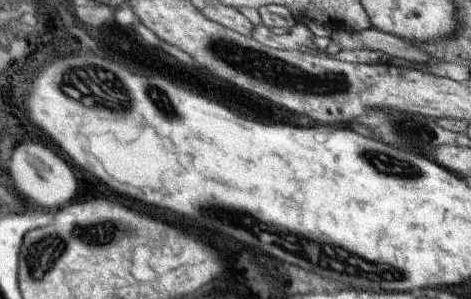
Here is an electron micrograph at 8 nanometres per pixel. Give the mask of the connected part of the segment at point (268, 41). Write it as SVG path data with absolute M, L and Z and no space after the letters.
M261 22L254 25L251 37L263 46L275 50L290 50L310 54L311 56L328 56L332 57L340 51L338 45L334 45L331 40L327 40L325 49L318 50L312 42L312 32L303 23L295 23L285 32L277 32L267 28Z

